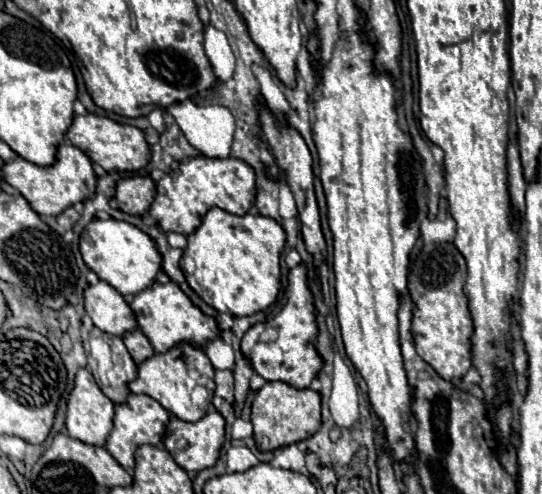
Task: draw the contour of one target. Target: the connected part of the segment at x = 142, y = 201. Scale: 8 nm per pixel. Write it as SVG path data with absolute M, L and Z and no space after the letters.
M136 174L136 176L126 176L118 180L114 198L120 210L124 210L126 214L140 216L140 214L146 214L148 206L154 200L154 194L156 194L156 188L152 178Z

